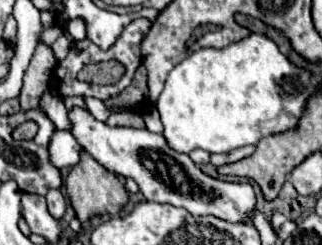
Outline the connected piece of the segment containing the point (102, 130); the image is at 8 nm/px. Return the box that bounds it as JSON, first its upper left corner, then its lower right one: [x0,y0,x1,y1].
[69,108,255,222]

